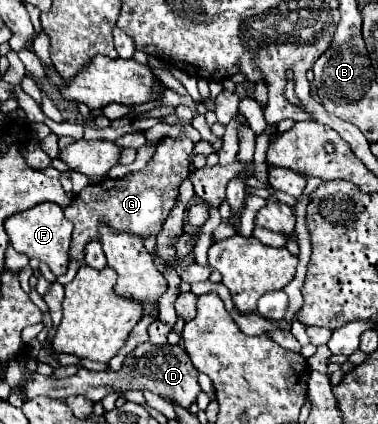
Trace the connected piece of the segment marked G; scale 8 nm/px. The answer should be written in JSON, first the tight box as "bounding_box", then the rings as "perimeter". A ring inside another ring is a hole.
{"bounding_box":[64,137,194,265],"perimeter":[[[166,137],[156,145],[154,157],[142,171],[128,173],[122,179],[104,179],[100,183],[92,183],[84,187],[74,197],[74,203],[64,209],[66,219],[74,223],[70,259],[84,265],[84,249],[88,241],[100,239],[98,229],[102,223],[114,229],[114,233],[134,233],[142,239],[148,239],[150,235],[158,235],[176,203],[180,183],[190,173],[188,157],[192,149],[194,143],[188,137],[178,137],[178,139]]]}

